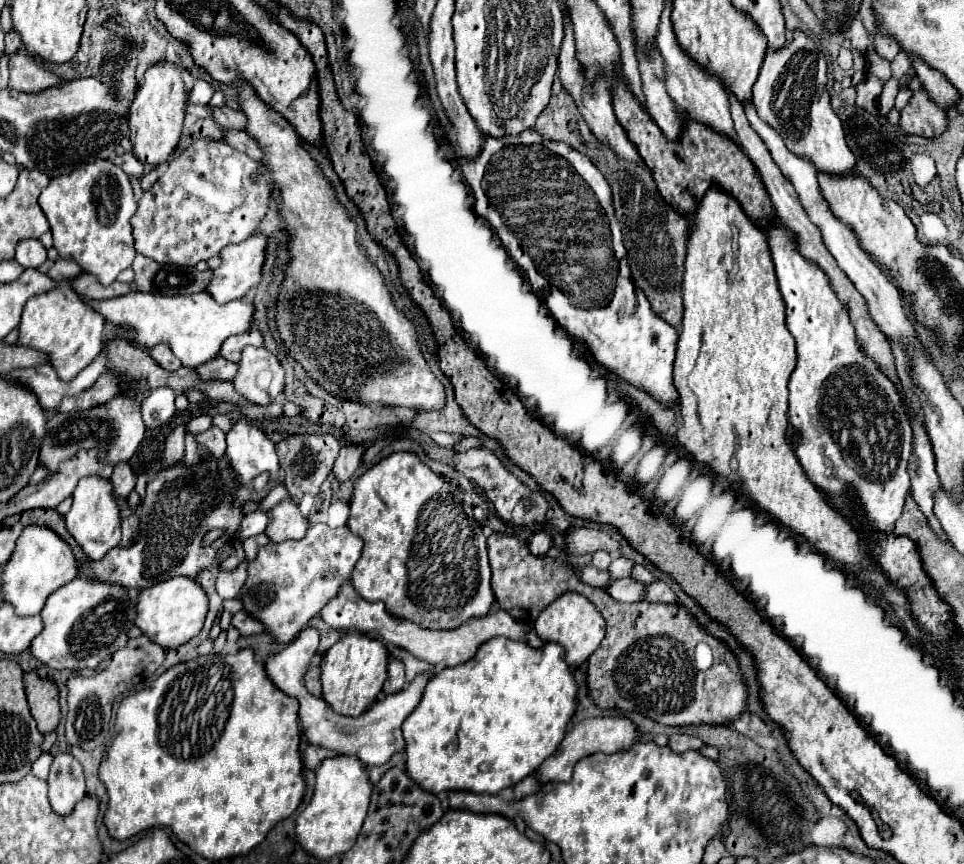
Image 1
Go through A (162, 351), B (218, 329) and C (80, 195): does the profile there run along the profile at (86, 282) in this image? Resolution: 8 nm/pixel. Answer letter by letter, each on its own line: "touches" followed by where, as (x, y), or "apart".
A: apart
B: touches (111, 297)
C: touches (98, 279)

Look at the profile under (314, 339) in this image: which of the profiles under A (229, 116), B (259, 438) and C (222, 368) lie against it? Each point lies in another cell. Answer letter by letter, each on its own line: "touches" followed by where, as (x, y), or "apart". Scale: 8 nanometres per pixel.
A: touches (246, 119)
B: apart
C: apart

